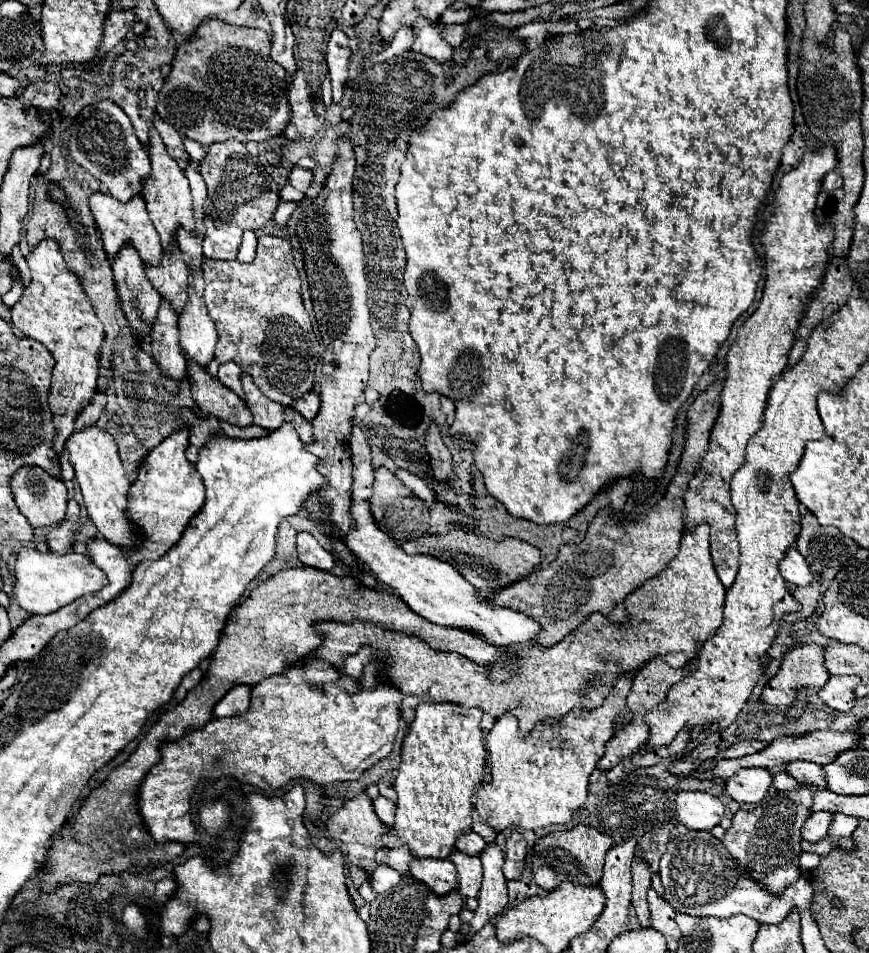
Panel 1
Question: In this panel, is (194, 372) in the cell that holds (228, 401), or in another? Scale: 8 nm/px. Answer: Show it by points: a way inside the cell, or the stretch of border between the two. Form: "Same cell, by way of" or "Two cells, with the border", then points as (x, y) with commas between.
Same cell, by way of (230, 399)

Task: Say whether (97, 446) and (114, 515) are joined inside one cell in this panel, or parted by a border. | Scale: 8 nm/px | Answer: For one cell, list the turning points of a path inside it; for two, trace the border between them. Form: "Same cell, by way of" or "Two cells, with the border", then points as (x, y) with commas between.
Same cell, by way of (103, 510)

